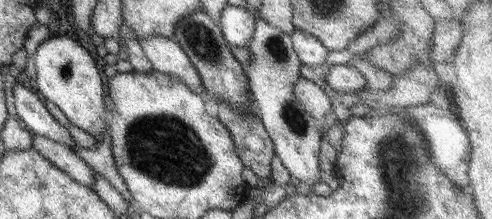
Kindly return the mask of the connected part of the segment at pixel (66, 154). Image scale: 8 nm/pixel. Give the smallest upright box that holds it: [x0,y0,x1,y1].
[31,134,94,186]

